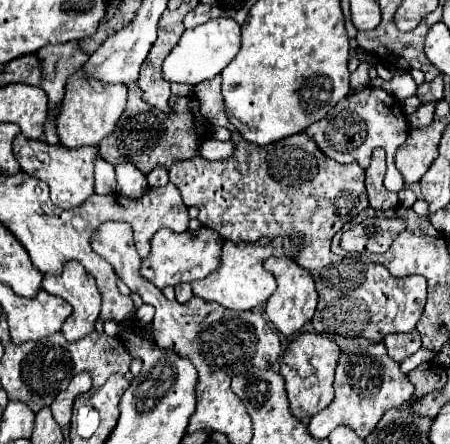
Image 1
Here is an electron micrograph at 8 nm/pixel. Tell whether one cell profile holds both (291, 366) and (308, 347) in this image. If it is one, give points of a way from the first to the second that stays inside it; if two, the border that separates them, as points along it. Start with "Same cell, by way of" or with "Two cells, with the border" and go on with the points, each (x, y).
Same cell, by way of (299, 351)

